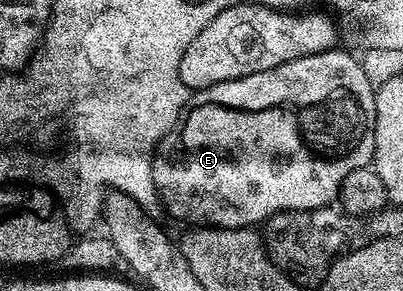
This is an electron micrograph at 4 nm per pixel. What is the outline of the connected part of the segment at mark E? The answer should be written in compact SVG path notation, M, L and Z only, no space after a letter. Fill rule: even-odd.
M332 50L302 56L285 62L273 70L261 70L245 78L217 82L217 86L200 88L190 97L189 103L174 128L159 144L153 165L153 182L159 192L162 207L179 220L188 220L191 226L209 228L251 228L259 226L277 212L310 212L312 208L325 208L336 203L341 186L353 170L368 167L375 158L375 89L369 82L358 59L347 52Z

